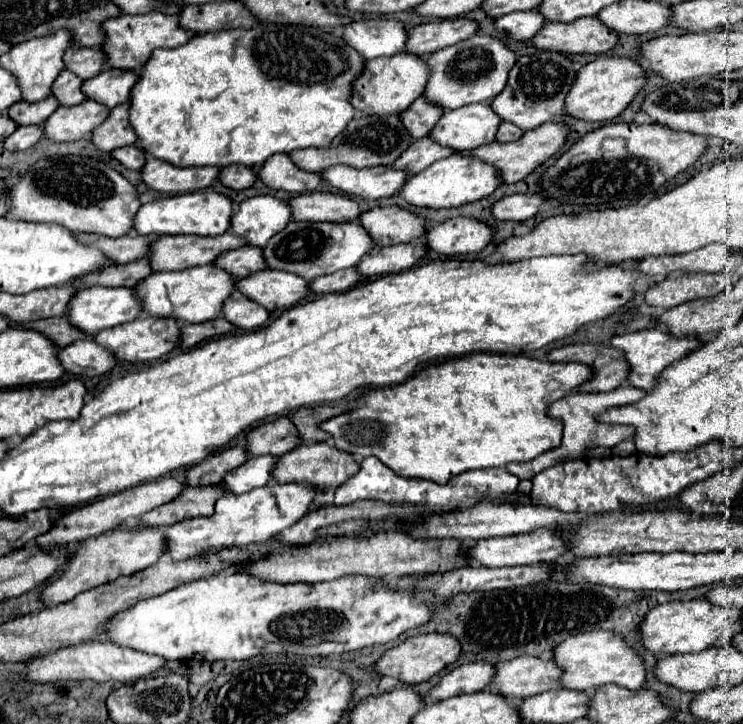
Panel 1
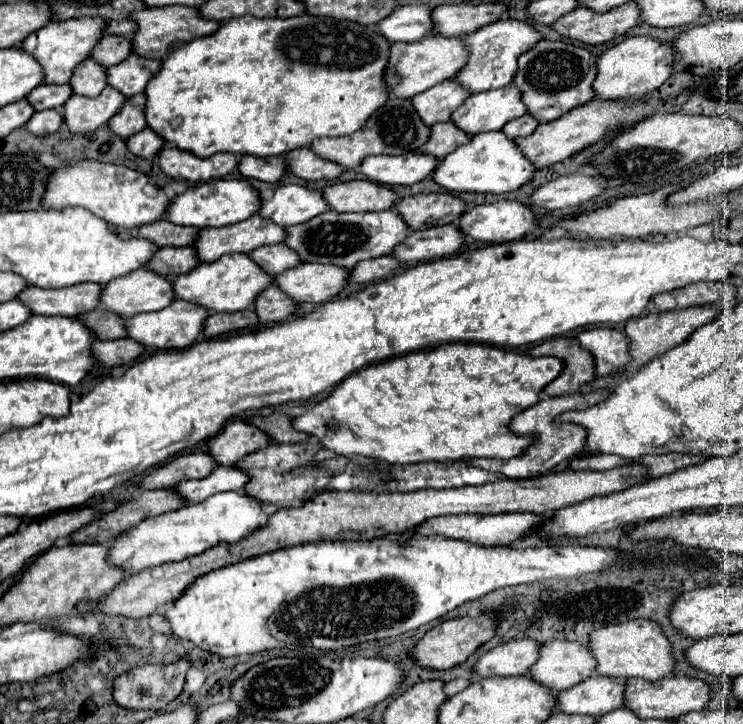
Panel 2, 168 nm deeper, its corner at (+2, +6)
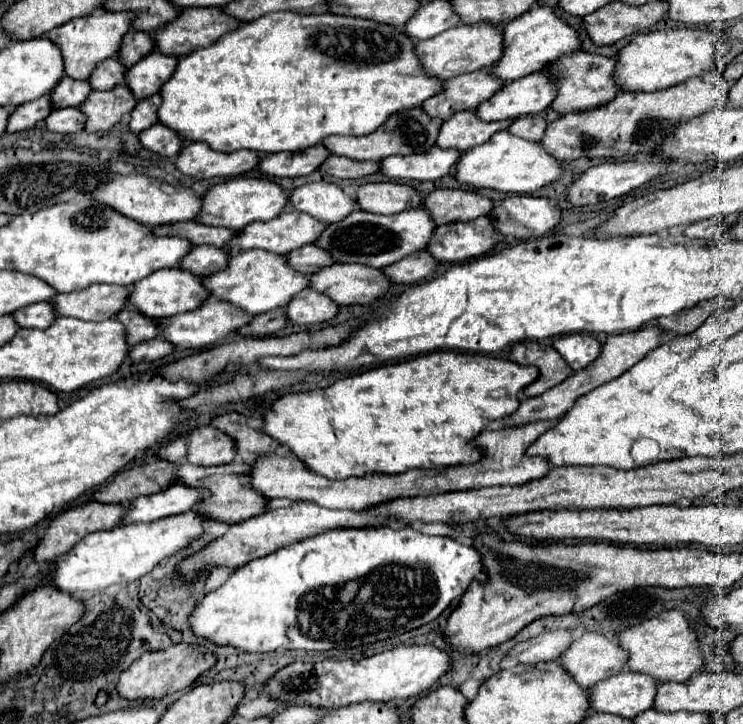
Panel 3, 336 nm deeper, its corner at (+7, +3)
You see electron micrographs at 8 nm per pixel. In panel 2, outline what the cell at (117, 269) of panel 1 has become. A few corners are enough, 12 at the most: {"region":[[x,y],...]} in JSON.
{"region":[[160,248],[146,268],[178,276],[198,266],[194,248]]}

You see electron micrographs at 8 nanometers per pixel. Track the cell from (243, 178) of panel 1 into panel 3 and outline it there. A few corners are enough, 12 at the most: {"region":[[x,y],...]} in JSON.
{"region":[[317,145],[293,155],[265,155],[257,169],[269,177],[313,173],[329,151]]}

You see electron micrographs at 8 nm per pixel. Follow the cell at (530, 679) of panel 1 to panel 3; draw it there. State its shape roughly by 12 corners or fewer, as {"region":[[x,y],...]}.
{"region":[[583,633],[557,659],[583,689],[623,671],[617,641]]}

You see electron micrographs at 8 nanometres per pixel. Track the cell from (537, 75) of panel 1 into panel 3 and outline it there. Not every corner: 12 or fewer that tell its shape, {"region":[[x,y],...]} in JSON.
{"region":[[573,51],[541,71],[567,115],[609,103],[615,59]]}

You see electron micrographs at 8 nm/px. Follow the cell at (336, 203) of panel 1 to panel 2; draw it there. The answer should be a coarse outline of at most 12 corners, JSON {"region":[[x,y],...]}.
{"region":[[370,180],[324,188],[336,212],[376,212],[400,196]]}

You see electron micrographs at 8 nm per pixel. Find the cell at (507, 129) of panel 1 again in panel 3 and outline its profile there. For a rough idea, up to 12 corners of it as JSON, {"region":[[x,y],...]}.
{"region":[[541,115],[515,119],[507,131],[539,141],[547,121]]}

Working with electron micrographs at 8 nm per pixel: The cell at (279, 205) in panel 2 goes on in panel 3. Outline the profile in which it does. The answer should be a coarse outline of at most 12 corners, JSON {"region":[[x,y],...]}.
{"region":[[337,185],[293,189],[289,209],[333,223],[357,205]]}

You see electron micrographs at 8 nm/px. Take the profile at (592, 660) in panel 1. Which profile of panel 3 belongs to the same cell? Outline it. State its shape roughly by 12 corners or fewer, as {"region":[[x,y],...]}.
{"region":[[681,611],[617,637],[627,671],[687,681],[703,667]]}

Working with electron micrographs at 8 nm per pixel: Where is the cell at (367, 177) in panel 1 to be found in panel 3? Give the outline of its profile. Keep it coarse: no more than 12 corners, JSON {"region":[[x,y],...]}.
{"region":[[431,147],[393,155],[379,171],[395,181],[437,181],[451,173],[457,151]]}

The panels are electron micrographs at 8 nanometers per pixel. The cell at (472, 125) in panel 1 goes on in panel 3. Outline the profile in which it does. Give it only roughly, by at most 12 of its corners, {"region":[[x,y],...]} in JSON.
{"region":[[545,73],[503,85],[477,107],[481,121],[537,115],[555,97]]}

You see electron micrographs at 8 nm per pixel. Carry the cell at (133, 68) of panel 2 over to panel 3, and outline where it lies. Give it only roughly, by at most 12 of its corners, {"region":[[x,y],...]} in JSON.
{"region":[[151,51],[125,71],[135,99],[159,93],[175,57]]}

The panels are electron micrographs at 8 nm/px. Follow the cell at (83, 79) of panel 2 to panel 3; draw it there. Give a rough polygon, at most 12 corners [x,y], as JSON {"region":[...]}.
{"region":[[109,57],[93,69],[93,91],[109,91],[123,81],[125,67]]}

